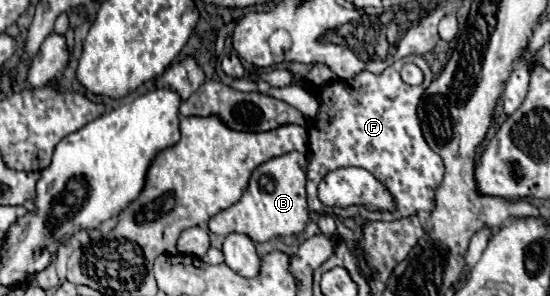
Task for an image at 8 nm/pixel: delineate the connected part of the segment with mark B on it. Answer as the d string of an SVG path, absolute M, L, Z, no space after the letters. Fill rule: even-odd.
M292 151L280 157L274 157L258 165L250 177L248 189L232 207L216 213L208 227L212 233L226 237L228 233L244 233L254 243L264 243L274 237L296 235L304 231L308 223L308 203L306 203L306 155Z

